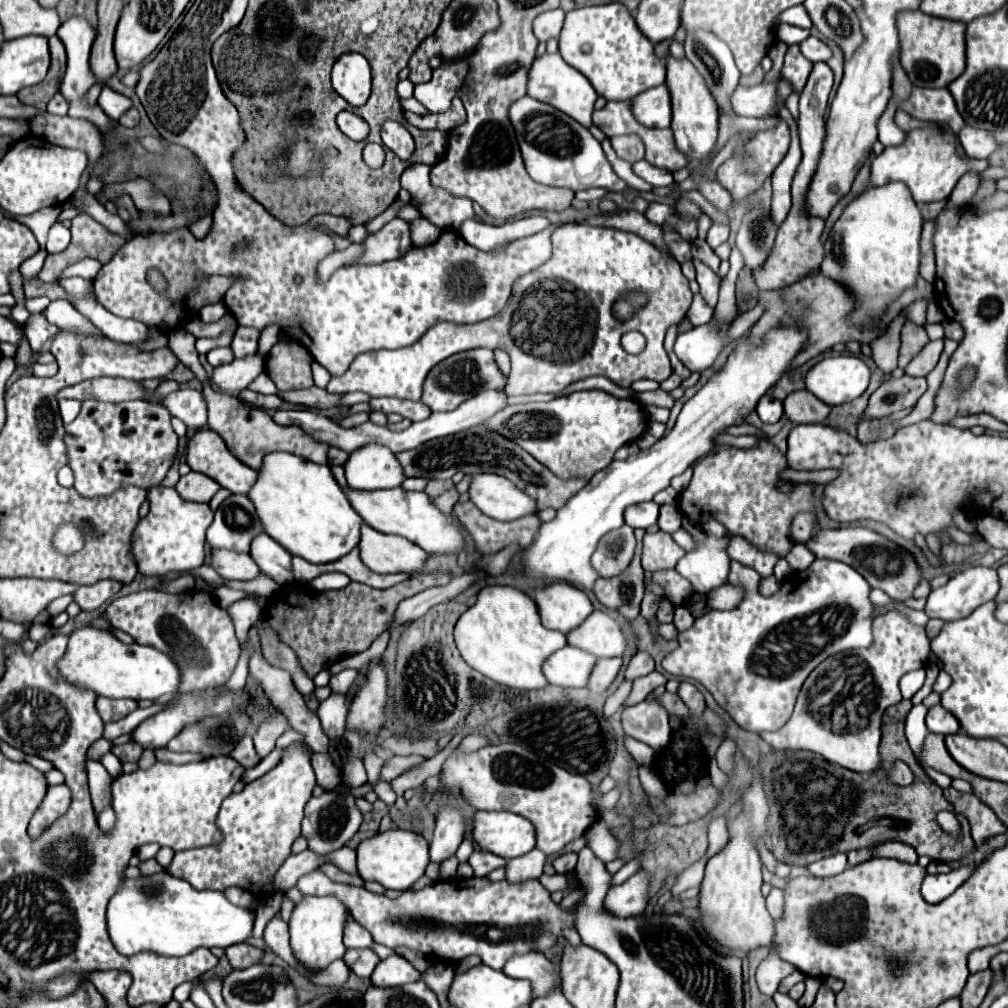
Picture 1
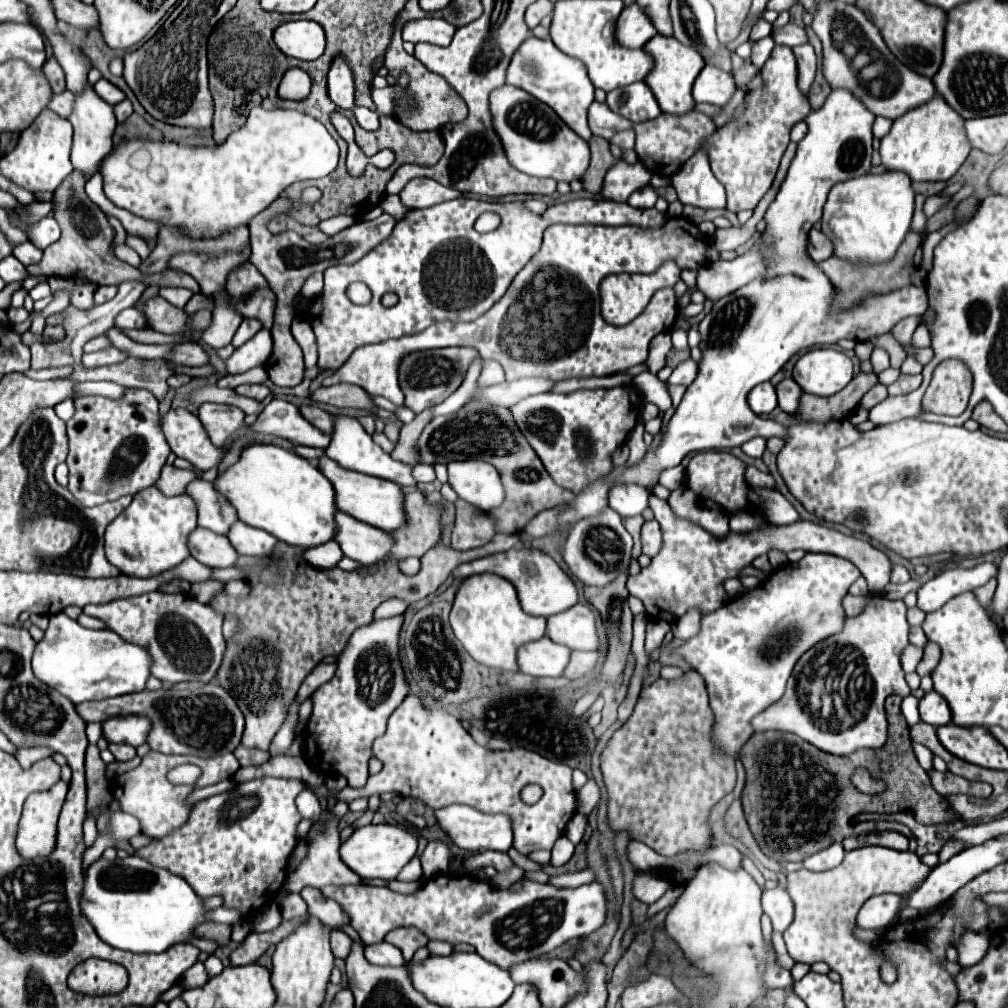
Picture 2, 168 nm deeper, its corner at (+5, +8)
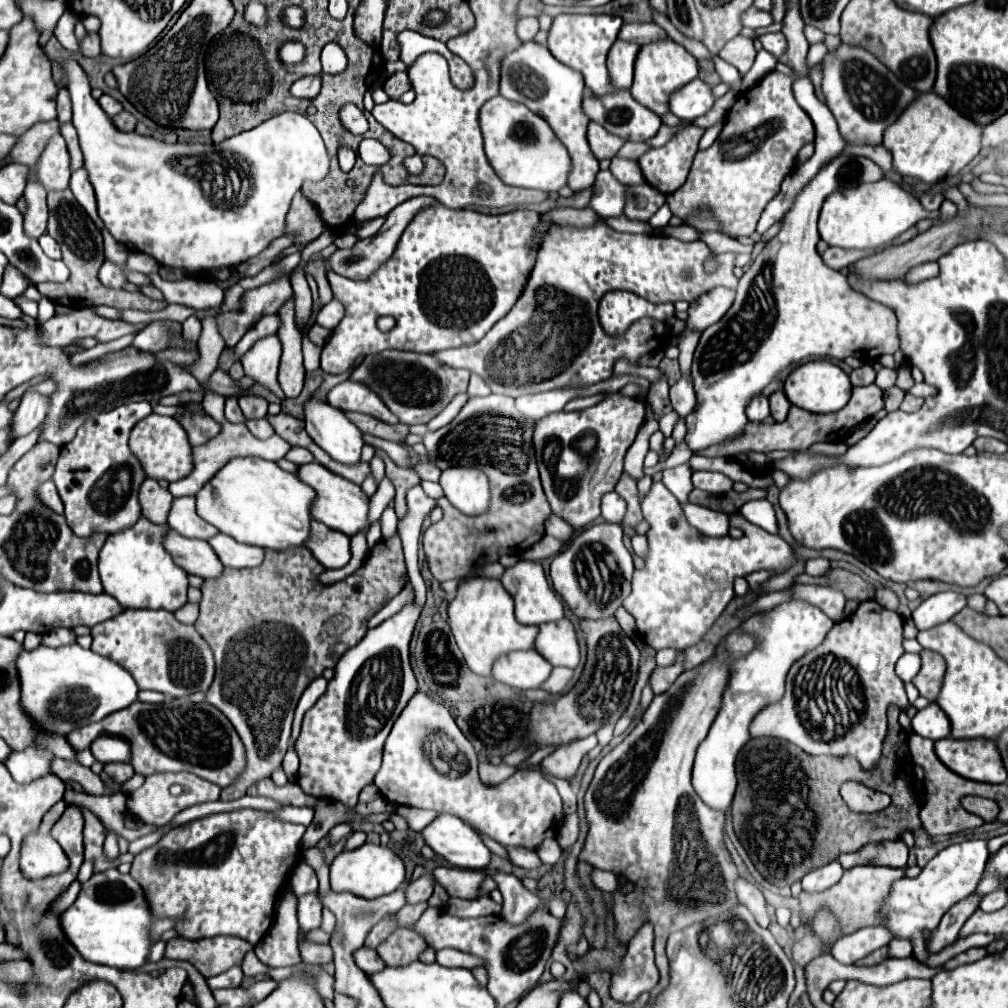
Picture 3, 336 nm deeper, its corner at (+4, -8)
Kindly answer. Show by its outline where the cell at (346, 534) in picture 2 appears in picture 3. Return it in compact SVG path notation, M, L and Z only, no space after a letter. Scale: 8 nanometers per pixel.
M318 520L312 524L310 544L306 546L314 550L324 568L344 568L350 562L350 538Z

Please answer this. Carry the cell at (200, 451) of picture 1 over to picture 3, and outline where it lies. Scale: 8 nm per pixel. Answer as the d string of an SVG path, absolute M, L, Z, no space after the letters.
M158 414L146 416L134 426L130 434L130 448L138 456L138 460L142 460L142 466L146 468L148 478L154 478L154 480L164 478L168 482L174 482L174 480L186 478L194 470L192 446L188 442L188 434L176 418L158 416Z

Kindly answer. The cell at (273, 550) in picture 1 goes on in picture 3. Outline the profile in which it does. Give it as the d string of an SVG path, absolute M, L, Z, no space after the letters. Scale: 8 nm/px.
M218 534L208 544L214 548L226 568L254 568L264 560L264 548L240 544L228 534Z

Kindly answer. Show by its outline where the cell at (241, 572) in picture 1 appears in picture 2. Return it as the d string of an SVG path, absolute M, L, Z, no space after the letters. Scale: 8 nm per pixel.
M195 528L189 534L187 548L195 560L209 568L229 568L235 566L237 560L237 552L229 544L229 540L205 528Z

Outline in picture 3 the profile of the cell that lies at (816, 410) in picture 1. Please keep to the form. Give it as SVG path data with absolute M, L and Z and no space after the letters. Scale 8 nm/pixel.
M778 390L778 392L774 392L774 394L770 396L770 412L772 412L772 418L774 418L776 422L786 420L790 406L792 406L792 404L788 402L788 398L786 398L786 394L784 394L782 390Z

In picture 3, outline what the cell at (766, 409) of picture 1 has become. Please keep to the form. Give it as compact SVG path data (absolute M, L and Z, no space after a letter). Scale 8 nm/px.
M756 396L754 400L750 400L748 408L746 408L746 416L750 422L764 422L766 418L770 418L770 404L766 396Z

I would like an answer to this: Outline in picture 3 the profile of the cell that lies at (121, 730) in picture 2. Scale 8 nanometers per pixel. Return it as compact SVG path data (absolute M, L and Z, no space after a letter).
M98 736L90 746L94 758L102 764L108 762L130 762L130 744L118 736Z

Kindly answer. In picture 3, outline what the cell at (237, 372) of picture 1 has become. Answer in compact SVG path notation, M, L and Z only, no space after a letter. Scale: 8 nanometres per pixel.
M268 336L262 338L260 342L256 342L244 356L242 356L242 366L244 366L244 374L250 376L256 384L262 384L264 388L268 388L272 394L276 396L284 396L280 386L278 386L278 362L280 362L280 344L278 344L278 336Z

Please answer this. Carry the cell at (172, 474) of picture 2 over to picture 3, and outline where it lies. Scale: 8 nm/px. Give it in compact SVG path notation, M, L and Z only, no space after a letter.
M146 478L146 484L142 484L140 500L142 500L142 516L152 520L154 524L164 524L168 520L168 512L174 502L174 496L170 494L168 488L162 488L156 480Z

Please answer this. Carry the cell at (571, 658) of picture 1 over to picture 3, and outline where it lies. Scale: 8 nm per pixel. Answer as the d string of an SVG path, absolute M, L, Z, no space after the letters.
M536 650L508 652L494 664L494 680L518 690L540 688L552 674L552 664Z

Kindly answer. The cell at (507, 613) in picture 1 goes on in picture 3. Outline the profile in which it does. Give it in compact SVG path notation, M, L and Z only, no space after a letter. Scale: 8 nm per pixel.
M472 578L460 584L456 598L448 604L450 628L468 668L480 676L492 676L494 662L512 650L534 650L538 626L522 626L514 618L512 596L498 580Z

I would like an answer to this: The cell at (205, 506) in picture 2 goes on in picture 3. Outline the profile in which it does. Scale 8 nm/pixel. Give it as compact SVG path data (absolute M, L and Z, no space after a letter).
M192 496L188 498L174 498L168 524L182 536L186 538L200 538L200 540L210 540L212 536L218 534L218 528L202 520L196 512L196 502Z

